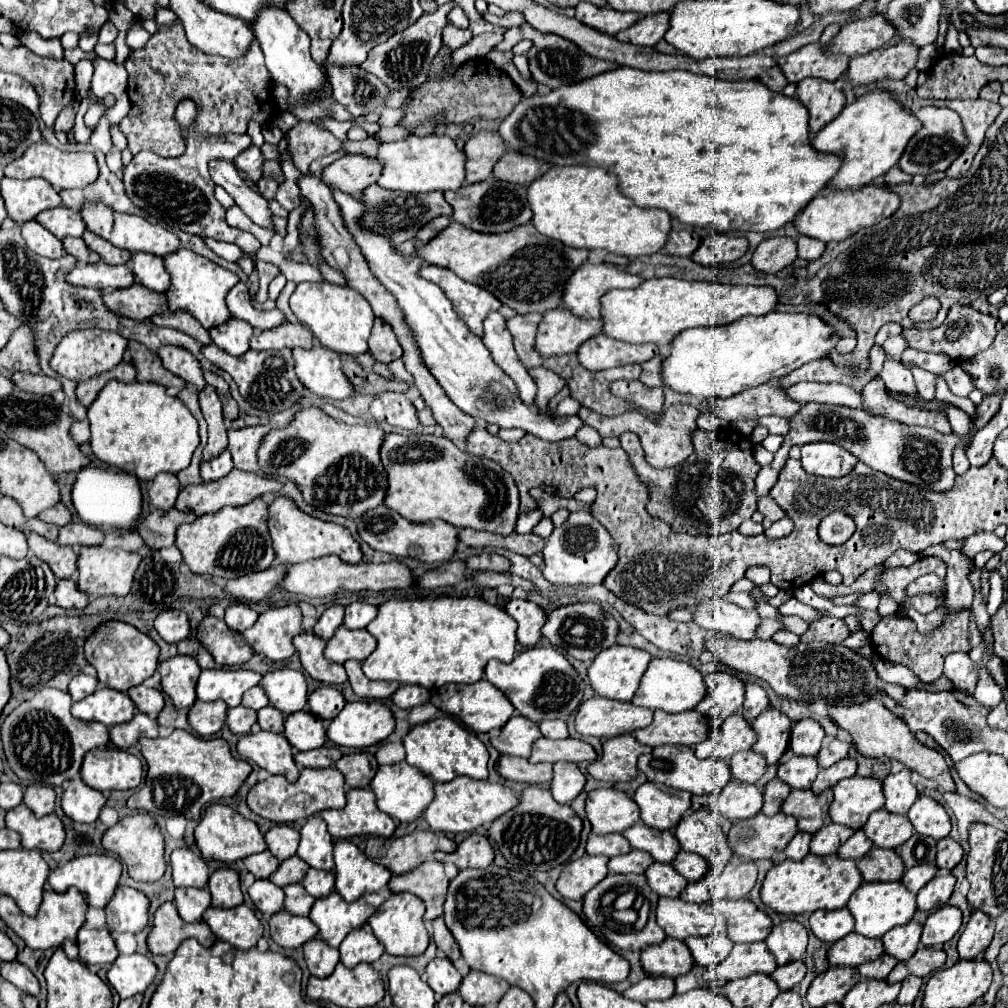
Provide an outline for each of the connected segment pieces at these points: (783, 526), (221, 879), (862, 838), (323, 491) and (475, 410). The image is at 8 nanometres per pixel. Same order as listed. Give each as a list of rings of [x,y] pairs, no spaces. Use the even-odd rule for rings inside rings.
[[[786,516],[786,518],[774,522],[768,530],[764,530],[764,534],[766,534],[768,538],[784,538],[784,536],[788,536],[788,534],[792,532],[792,528],[794,528],[794,524],[792,524],[792,520]]]
[[[220,868],[210,876],[208,882],[212,894],[212,906],[218,908],[234,908],[242,902],[238,872],[232,868]]]
[[[856,830],[840,848],[838,848],[838,854],[840,858],[852,858],[852,860],[858,860],[862,858],[866,852],[870,852],[872,848],[872,842],[866,838],[866,834],[862,830]]]
[[[304,408],[296,412],[294,420],[286,428],[268,432],[268,436],[264,436],[264,444],[260,444],[260,452],[256,454],[260,456],[260,470],[270,478],[284,476],[292,480],[302,492],[306,504],[332,516],[344,516],[356,520],[366,510],[376,508],[384,502],[388,478],[380,462],[382,440],[384,440],[384,430],[378,426],[360,426],[360,424],[350,426],[350,424],[336,422],[320,408]]]
[[[332,190],[336,202],[340,204],[346,228],[352,232],[354,240],[358,242],[364,258],[370,264],[370,270],[376,274],[376,278],[396,296],[408,326],[414,332],[416,344],[422,352],[422,360],[426,368],[432,372],[432,376],[438,380],[438,384],[444,388],[448,398],[468,416],[474,416],[476,420],[486,420],[488,424],[496,424],[500,428],[522,428],[524,432],[538,436],[546,442],[560,442],[566,438],[574,438],[576,432],[582,428],[582,422],[578,416],[566,416],[566,418],[544,418],[536,412],[532,412],[528,406],[520,402],[520,396],[514,388],[514,382],[498,368],[490,352],[486,350],[484,342],[470,334],[468,326],[458,318],[454,312],[450,300],[446,294],[432,282],[418,276],[418,270],[422,266],[422,260],[416,256],[410,262],[396,254],[394,248],[388,244],[388,238],[372,234],[364,230],[358,224],[358,218],[364,214],[364,204],[360,198],[348,196],[340,190]]]

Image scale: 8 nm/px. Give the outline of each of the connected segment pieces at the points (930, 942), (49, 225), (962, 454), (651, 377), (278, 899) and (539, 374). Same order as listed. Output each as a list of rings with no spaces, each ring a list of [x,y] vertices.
[[[942,906],[934,910],[924,922],[922,946],[942,946],[944,942],[954,938],[960,926],[962,926],[962,912],[956,906]]]
[[[64,206],[44,210],[44,212],[40,212],[40,216],[36,216],[36,220],[60,240],[66,236],[82,236],[86,230],[84,222],[80,220],[80,214],[72,212],[70,208],[64,208]]]
[[[956,446],[956,452],[952,452],[952,460],[954,460],[954,472],[956,474],[964,474],[970,468],[968,458],[966,458],[966,450],[962,446]]]
[[[656,356],[650,362],[642,364],[642,374],[638,378],[646,388],[662,386],[662,356]]]
[[[256,880],[250,888],[248,894],[254,902],[254,906],[264,912],[264,914],[276,914],[276,910],[282,910],[284,904],[284,890],[272,884],[270,880]]]
[[[544,366],[530,368],[528,374],[534,378],[534,382],[536,382],[536,386],[538,386],[536,404],[538,404],[540,408],[546,408],[546,406],[548,406],[548,400],[566,386],[564,380],[560,380],[560,376],[556,376],[552,370],[548,370],[548,368],[544,368]]]

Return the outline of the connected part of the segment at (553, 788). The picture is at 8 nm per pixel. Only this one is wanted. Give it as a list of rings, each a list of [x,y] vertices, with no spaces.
[[[574,762],[554,764],[554,778],[550,784],[550,792],[560,804],[570,804],[582,792],[584,784],[586,784],[586,778]]]

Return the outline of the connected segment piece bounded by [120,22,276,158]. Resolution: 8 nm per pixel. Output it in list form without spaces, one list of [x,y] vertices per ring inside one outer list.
[[[178,22],[172,28],[160,26],[160,32],[150,36],[144,48],[130,50],[124,66],[130,80],[130,102],[142,110],[136,120],[124,118],[120,122],[132,154],[138,154],[140,150],[150,150],[162,158],[176,158],[184,154],[184,134],[180,132],[180,124],[176,124],[176,120],[170,120],[170,116],[174,114],[174,106],[186,98],[192,100],[198,108],[196,130],[202,134],[244,134],[250,118],[264,126],[272,122],[276,114],[274,96],[270,94],[268,100],[270,74],[264,66],[264,54],[258,42],[254,42],[252,48],[238,60],[214,58],[188,44],[184,28]]]

